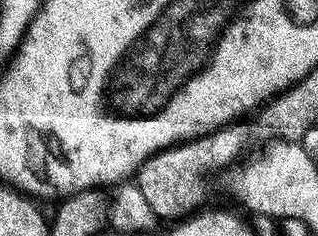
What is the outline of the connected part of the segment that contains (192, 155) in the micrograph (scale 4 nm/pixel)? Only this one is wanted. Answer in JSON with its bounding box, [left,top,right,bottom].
[136,124,245,220]

